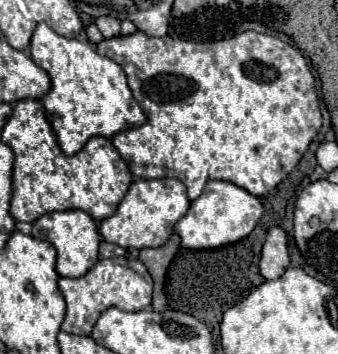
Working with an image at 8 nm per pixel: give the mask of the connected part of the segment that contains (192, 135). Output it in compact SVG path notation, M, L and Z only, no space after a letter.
M141 31L133 33L133 35L119 35L113 39L103 39L101 43L97 43L97 53L99 55L107 55L109 59L113 59L115 63L119 63L123 67L123 71L127 73L127 81L129 87L133 91L133 97L137 99L137 103L141 105L141 109L147 113L147 123L137 127L137 129L127 129L121 131L113 137L113 145L115 149L121 153L121 157L127 161L131 173L139 179L165 179L165 177L175 177L179 181L185 183L189 199L197 199L207 183L207 179L223 179L223 181L231 181L247 191L251 191L251 195L265 195L269 191L273 191L295 167L297 163L303 159L309 143L313 141L313 137L317 135L317 131L321 129L321 109L319 109L319 97L317 97L317 89L315 89L315 79L309 71L309 65L305 61L305 57L299 53L297 47L293 47L291 43L281 39L278 36L263 35L257 31L245 31L245 33L237 34L227 39L218 41L209 41L209 43L197 43L197 41L178 39L165 35L165 37L151 37L145 35Z

